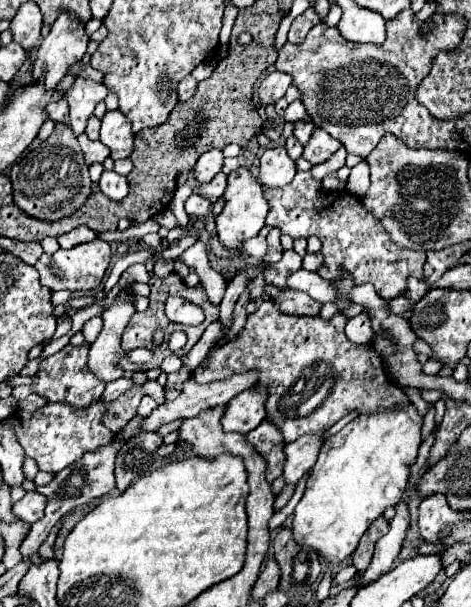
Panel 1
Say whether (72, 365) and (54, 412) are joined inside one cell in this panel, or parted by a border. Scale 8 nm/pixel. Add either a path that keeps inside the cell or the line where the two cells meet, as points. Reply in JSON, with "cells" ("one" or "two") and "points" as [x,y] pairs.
{"cells":"two","points":[[48,402],[67,402],[70,403],[74,408],[83,408],[93,403],[93,401],[102,398]]}

